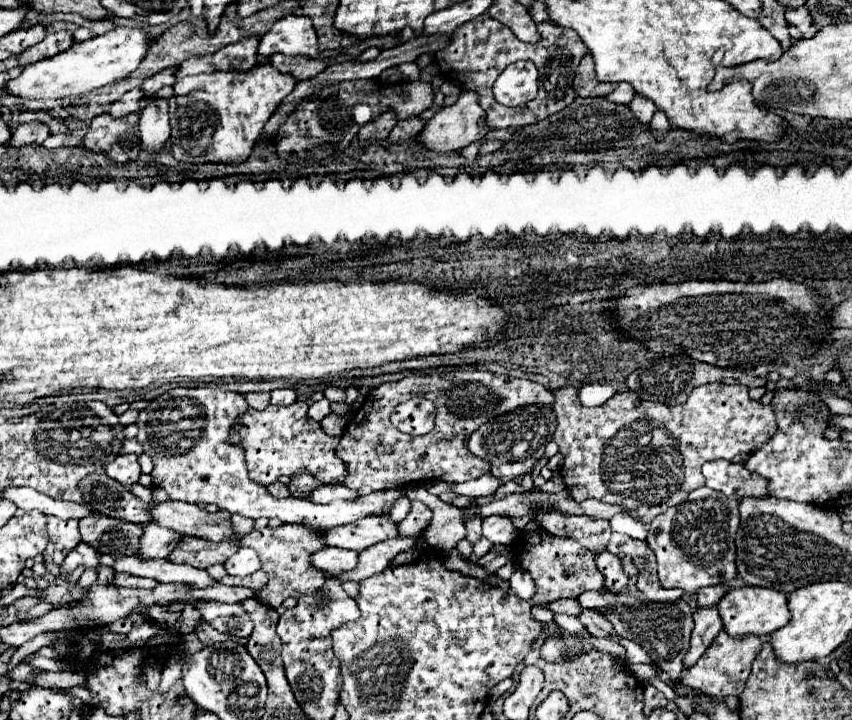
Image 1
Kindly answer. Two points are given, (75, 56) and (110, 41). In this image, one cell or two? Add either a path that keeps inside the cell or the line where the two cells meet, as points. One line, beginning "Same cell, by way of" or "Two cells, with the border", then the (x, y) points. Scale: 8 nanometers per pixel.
Same cell, by way of (98, 56)

